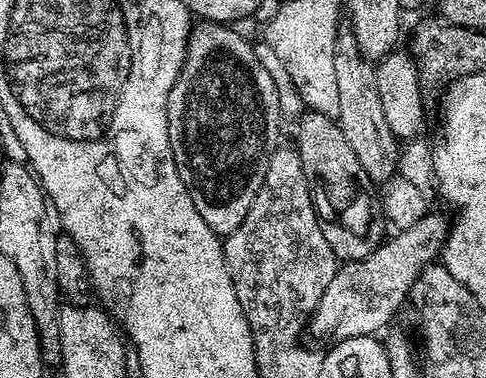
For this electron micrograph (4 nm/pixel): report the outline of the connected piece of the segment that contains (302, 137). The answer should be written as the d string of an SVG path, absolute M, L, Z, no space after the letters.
M307 110L298 117L297 124L299 133L296 134L293 144L301 158L301 166L307 172L315 201L315 213L319 215L319 225L325 234L325 242L329 242L336 261L360 260L373 254L373 250L377 250L385 239L383 201L375 181L369 178L369 174L365 174L361 162L357 162L357 154L353 154L345 134L341 134L338 119Z

